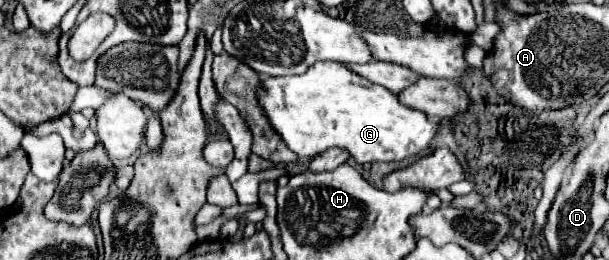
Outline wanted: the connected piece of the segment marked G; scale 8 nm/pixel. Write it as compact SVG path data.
M317 62L301 76L261 76L263 90L259 92L259 102L267 112L271 126L277 134L283 136L285 144L299 156L299 160L315 158L317 154L329 148L343 148L355 158L359 164L365 162L399 162L403 158L419 156L429 142L437 136L439 122L429 120L421 110L413 110L403 106L391 90L385 90L379 84L367 82L357 72L349 70L341 62Z

